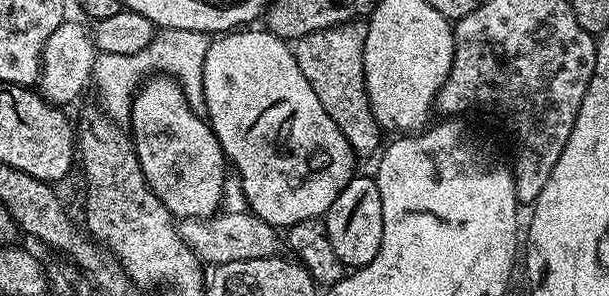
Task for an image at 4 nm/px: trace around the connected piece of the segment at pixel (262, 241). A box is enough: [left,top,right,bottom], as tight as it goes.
[178,210,280,266]

